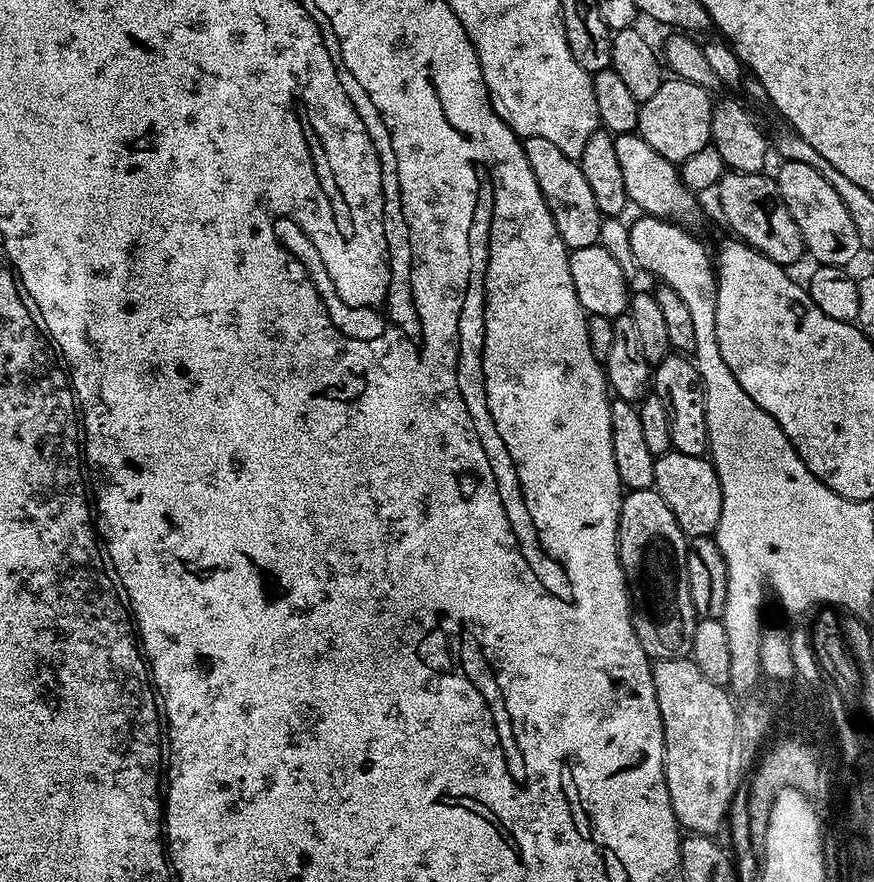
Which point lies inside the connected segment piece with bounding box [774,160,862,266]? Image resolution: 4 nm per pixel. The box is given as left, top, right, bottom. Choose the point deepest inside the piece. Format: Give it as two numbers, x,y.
828,231

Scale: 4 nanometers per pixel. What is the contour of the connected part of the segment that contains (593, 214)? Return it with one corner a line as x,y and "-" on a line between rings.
523,138
522,143
526,162
530,162
530,170
538,182
538,190
542,190
542,198
554,218
554,226
558,226
558,234
565,246
571,250
600,243
602,217
598,202
594,202
594,193
590,190
579,163
562,154
562,150
558,150
558,146
554,146
554,142
546,138

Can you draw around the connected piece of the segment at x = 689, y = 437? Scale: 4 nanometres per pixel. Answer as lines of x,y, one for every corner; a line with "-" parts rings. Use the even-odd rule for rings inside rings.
667,354
654,366
650,384
654,389
654,395
662,398
662,406
666,406
666,418
670,418
670,438
673,449
682,454
704,456
708,452
706,402
704,387
695,363
684,354

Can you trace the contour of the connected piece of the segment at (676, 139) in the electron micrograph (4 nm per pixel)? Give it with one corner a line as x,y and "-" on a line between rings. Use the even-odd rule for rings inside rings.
677,78
669,79
660,83
654,98
641,103
636,132
658,154
662,154
663,158
680,166
692,154
696,154
710,144
714,96
711,91
703,89
694,82

